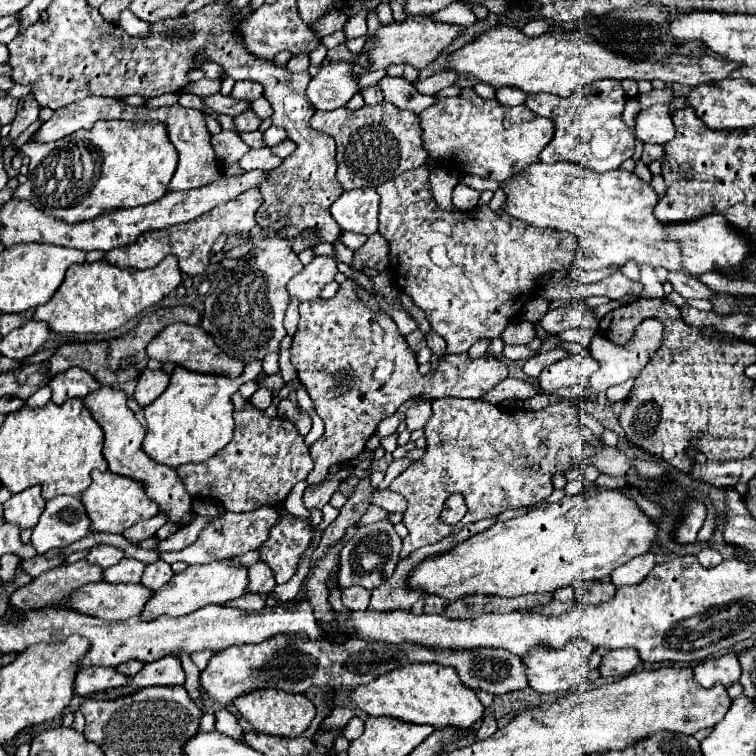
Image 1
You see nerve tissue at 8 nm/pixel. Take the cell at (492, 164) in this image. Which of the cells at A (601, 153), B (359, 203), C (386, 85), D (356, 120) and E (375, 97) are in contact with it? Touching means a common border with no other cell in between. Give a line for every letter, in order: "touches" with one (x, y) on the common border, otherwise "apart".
A: touches (547, 118)
B: apart
C: touches (428, 108)
D: touches (422, 136)
E: apart

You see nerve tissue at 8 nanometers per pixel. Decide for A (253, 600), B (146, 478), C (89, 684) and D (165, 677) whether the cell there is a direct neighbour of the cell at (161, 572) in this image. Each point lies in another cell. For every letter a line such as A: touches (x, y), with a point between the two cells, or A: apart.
A: apart
B: apart
C: apart
D: apart

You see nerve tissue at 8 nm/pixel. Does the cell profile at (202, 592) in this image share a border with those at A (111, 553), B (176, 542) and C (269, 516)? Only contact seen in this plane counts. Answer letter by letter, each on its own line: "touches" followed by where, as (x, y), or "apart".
A: apart
B: apart
C: touches (209, 563)

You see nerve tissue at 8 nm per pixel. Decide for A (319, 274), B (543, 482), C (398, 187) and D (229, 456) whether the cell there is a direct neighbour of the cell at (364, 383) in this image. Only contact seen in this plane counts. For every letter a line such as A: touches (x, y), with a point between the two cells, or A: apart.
A: touches (308, 300)
B: touches (457, 397)
C: touches (456, 353)
D: touches (312, 461)

